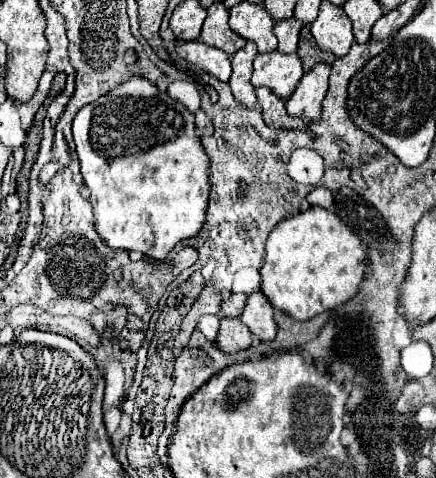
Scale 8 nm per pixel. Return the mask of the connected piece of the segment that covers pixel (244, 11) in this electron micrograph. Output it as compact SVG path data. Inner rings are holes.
M238 3L230 9L230 27L236 35L244 37L246 41L254 41L258 53L276 51L276 37L274 37L274 19L262 9L262 5L254 3Z

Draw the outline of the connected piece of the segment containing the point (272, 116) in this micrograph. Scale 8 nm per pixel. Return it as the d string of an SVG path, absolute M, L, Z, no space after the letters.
M258 87L258 103L264 115L264 121L268 127L272 129L306 129L306 121L304 119L296 119L290 117L286 113L284 101L280 97L276 97L272 91L268 91L266 87Z

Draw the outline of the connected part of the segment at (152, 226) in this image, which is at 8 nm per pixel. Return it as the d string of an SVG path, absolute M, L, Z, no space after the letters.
M132 77L108 95L82 107L72 131L84 185L90 189L94 225L108 247L140 251L150 259L162 261L182 239L190 239L200 231L210 195L210 161L196 137L194 115L182 103L148 79Z

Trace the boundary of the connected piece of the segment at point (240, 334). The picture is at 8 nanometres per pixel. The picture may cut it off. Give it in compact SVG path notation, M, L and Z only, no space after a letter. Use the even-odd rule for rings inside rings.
M224 317L220 323L220 333L216 337L216 345L220 351L224 353L238 353L248 349L252 343L252 333L248 331L248 327L244 327L244 323L236 317Z

